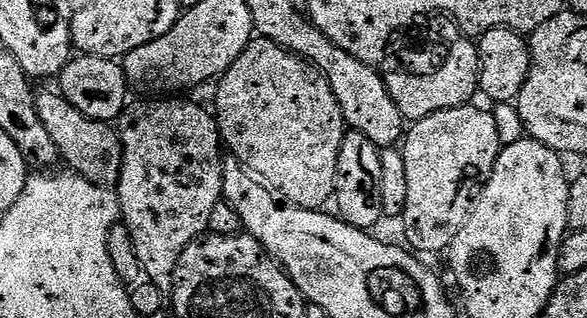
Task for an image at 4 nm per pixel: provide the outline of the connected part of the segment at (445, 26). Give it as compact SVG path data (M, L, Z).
M449 17L434 23L434 39L438 39L438 47L446 51L446 55L438 55L438 59L446 59L446 67L438 67L438 75L389 73L385 76L388 93L392 101L396 101L396 109L400 109L403 120L417 121L444 109L469 104L473 100L470 98L479 94L478 49L475 40L463 35L458 24Z

